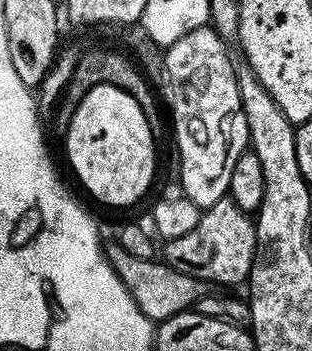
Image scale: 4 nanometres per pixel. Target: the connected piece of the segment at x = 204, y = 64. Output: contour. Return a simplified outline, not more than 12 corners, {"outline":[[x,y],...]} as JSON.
{"outline":[[206,24],[163,54],[180,193],[228,195],[249,146],[235,62]]}

